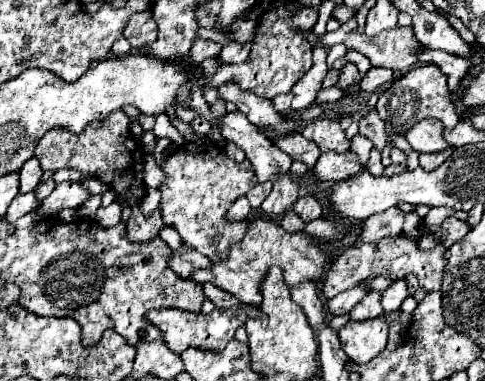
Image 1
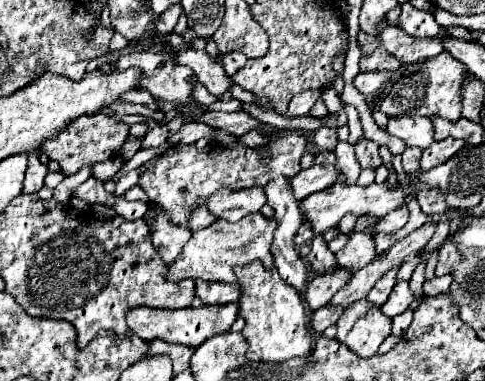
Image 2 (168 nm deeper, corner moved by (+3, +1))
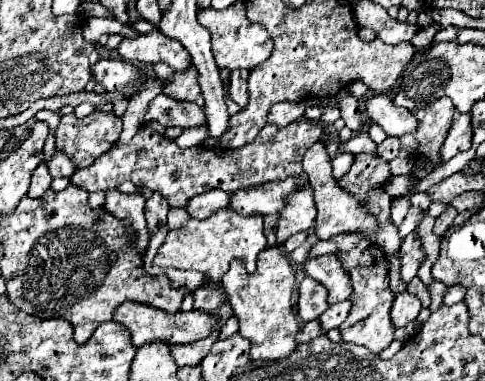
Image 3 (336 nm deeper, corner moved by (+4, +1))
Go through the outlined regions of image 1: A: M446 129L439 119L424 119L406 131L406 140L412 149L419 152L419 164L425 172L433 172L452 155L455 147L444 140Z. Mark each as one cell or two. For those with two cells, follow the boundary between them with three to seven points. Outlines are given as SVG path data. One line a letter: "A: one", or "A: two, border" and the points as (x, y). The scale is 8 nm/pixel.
A: two, border (449, 148), (434, 151), (420, 153)

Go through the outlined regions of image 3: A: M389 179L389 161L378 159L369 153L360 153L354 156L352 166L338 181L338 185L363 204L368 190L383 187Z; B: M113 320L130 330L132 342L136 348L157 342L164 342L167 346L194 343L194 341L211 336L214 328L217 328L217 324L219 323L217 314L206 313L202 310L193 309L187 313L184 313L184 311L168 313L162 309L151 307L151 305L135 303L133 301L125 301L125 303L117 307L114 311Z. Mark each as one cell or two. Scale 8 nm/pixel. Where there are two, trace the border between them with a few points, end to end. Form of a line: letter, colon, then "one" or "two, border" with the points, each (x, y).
A: one
B: one

